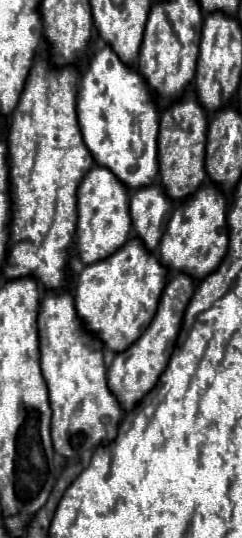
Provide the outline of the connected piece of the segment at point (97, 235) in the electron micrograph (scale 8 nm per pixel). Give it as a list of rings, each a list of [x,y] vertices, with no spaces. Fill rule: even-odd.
[[[93,166],[83,178],[77,190],[77,214],[75,250],[83,264],[95,264],[109,258],[115,250],[123,248],[131,236],[129,192],[107,168]]]

